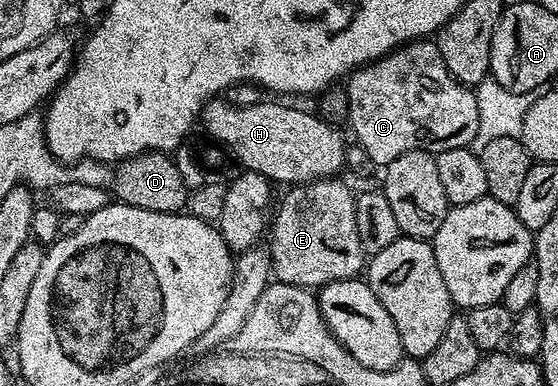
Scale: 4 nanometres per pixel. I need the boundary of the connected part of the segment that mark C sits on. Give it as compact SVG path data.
M436 40L410 41L386 57L354 69L347 78L347 84L347 118L353 128L352 140L361 146L374 166L390 165L407 151L426 149L436 155L448 149L464 149L475 139L479 128L476 95L470 86L460 85L451 71L447 71L447 63L443 63L443 55L439 55Z

